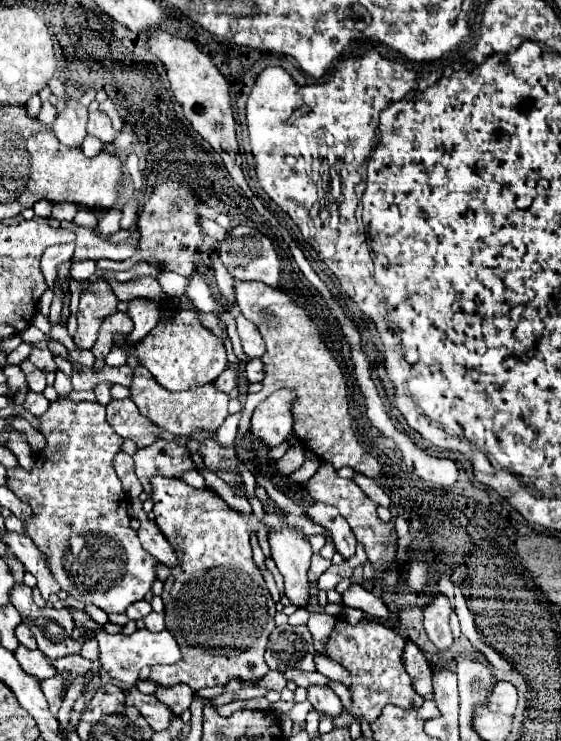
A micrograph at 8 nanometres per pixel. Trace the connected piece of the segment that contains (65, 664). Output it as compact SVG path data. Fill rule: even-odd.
M70 655L70 657L62 657L62 659L52 659L52 665L58 669L60 675L64 675L68 679L66 685L70 685L74 681L74 677L86 673L88 669L92 669L92 661L84 659L82 655Z

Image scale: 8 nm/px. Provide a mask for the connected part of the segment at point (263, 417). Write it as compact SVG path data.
M278 389L254 409L250 431L268 447L280 445L292 433L292 401L296 401L296 391Z

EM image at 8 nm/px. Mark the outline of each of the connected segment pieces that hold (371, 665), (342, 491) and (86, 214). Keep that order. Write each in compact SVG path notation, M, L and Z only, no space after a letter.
M344 619L336 621L328 641L324 643L324 649L326 655L338 661L352 677L350 685L352 707L348 713L356 721L374 723L386 705L398 705L402 709L422 707L424 697L416 695L408 679L408 673L404 671L404 661L400 659L400 655L404 653L404 643L406 639L402 639L394 629L372 619L360 619L358 625L350 625Z
M322 463L320 469L310 477L310 481L306 483L306 489L310 493L310 497L314 501L322 501L322 503L330 503L336 505L340 515L349 523L352 531L356 533L356 539L364 545L364 551L368 553L368 561L376 567L376 569L388 569L390 563L394 563L396 559L396 547L392 543L390 537L390 523L382 523L376 512L376 503L374 503L361 489L356 487L354 481L344 481L338 477L336 469L332 467L332 463Z
M80 209L80 211L78 211L78 215L74 217L74 221L72 221L72 223L74 223L74 225L78 225L78 227L90 227L90 229L96 229L98 219L96 219L96 213Z

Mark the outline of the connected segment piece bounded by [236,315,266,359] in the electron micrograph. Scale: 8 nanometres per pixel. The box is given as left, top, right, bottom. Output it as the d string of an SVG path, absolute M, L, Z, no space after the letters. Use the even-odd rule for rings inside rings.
M244 315L236 317L236 325L238 325L238 335L242 341L242 349L244 353L252 359L252 357L262 357L266 347L264 347L264 339L260 335L260 331L256 331L256 325L248 319L244 319Z

